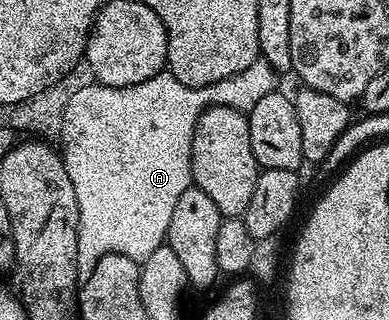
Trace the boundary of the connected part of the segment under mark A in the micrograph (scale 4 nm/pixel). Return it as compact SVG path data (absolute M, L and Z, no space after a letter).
M257 58L246 69L242 69L241 73L235 74L234 77L223 78L222 81L211 83L210 85L202 87L194 87L182 84L174 75L169 71L158 73L154 77L142 81L136 85L114 88L112 86L104 86L95 83L90 86L78 89L78 91L69 94L65 100L65 109L60 114L58 135L62 137L62 145L60 144L61 159L66 165L66 173L70 176L70 181L73 182L74 193L78 200L79 211L79 237L78 237L78 271L80 279L86 280L94 273L97 268L98 261L104 256L120 255L130 257L139 263L143 263L146 257L154 253L155 249L163 246L168 236L168 229L170 219L174 215L174 208L178 203L178 198L182 197L182 193L190 187L192 182L192 145L194 129L196 128L198 117L208 107L228 107L236 111L247 113L250 109L254 109L258 105L258 100L266 97L267 93L272 93L279 88L280 79L278 72L270 66L265 59Z

